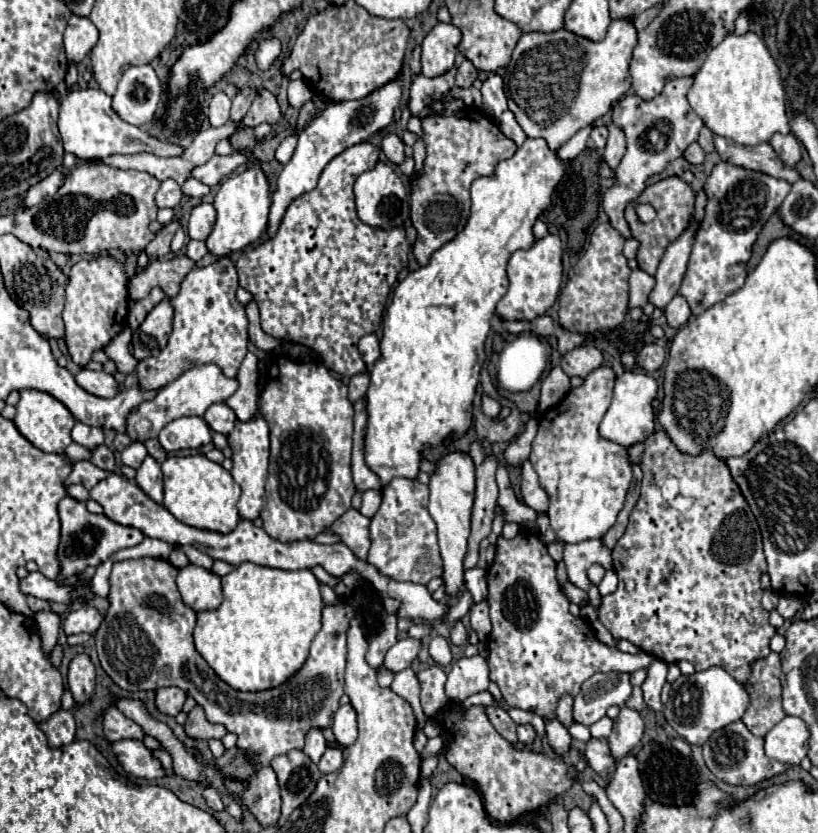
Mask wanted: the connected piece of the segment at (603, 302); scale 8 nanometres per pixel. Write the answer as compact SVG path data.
M607 221L591 233L585 255L575 265L575 279L569 279L559 295L559 323L577 333L609 331L623 323L629 311L629 275L631 269L623 255L625 237Z

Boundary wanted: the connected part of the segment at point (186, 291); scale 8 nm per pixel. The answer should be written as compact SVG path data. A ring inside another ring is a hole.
M221 257L207 267L195 267L185 275L179 293L169 299L173 307L173 331L169 335L167 347L157 357L143 359L137 365L141 389L157 391L175 381L185 371L209 363L217 365L229 379L237 375L237 369L247 355L249 343L247 315L245 307L235 297L237 289L237 269L229 257Z

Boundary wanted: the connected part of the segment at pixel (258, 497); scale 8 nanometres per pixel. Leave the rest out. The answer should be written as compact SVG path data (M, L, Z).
M257 413L257 417L253 417L247 423L235 421L235 429L233 429L233 433L227 435L227 439L229 439L229 447L233 451L231 475L243 491L241 499L237 503L239 515L243 519L255 519L255 517L259 517L263 503L265 503L265 481L267 481L267 461L269 461L269 425L263 419L263 415Z

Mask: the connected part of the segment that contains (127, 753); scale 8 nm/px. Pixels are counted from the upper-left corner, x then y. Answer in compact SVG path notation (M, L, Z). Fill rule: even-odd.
M117 741L113 743L113 753L117 755L123 769L135 777L159 779L173 775L167 771L159 759L153 757L153 751L143 745L143 741Z

